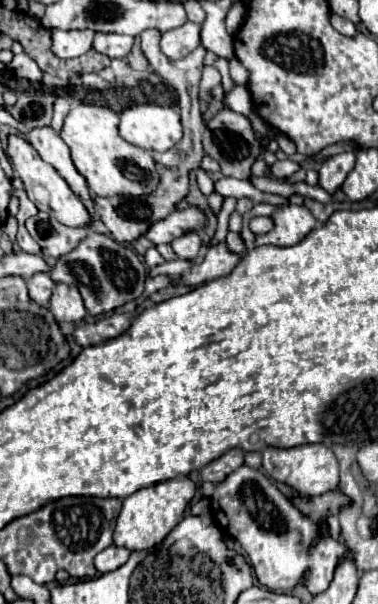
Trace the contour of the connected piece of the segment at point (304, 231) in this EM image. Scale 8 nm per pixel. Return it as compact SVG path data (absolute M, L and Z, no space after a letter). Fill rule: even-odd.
M258 203L254 205L248 213L242 217L242 239L246 243L246 249L254 249L260 245L278 245L278 247L288 247L300 243L314 227L316 219L310 213L306 205L270 205L270 203ZM256 215L266 215L274 219L274 229L268 231L266 235L254 235L248 229L248 221Z

